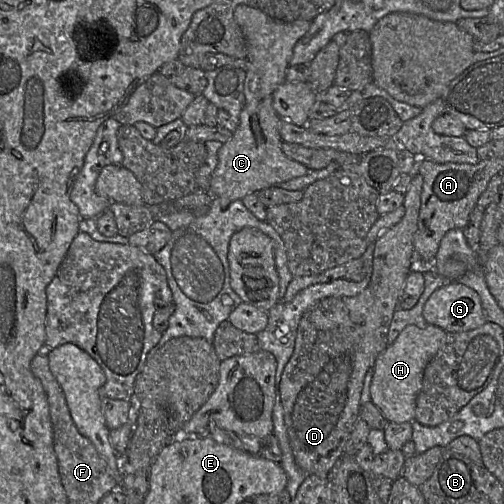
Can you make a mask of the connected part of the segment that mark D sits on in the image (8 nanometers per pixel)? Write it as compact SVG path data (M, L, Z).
M414 172L405 194L405 215L402 220L382 233L375 242L370 284L354 297L327 297L304 313L298 326L296 345L280 383L284 421L297 465L307 475L330 478L356 423L361 419L361 395L367 372L378 356L388 347L388 333L406 284L414 269L414 234L418 230L423 188L422 176Z

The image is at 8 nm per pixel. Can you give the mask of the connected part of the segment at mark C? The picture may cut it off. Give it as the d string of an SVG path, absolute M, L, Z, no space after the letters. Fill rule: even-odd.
M238 5L233 15L246 40L247 56L245 58L248 66L244 80L245 104L240 120L232 137L222 144L218 151L218 163L210 181L209 193L213 199L218 199L223 207L227 207L233 201L241 200L248 194L256 194L263 189L276 187L282 182L305 176L310 171L303 164L289 159L281 150L283 141L279 133L279 125L282 119L273 108L273 92L279 85L286 82L286 70L292 58L294 46L308 32L312 21L283 22L248 5Z

